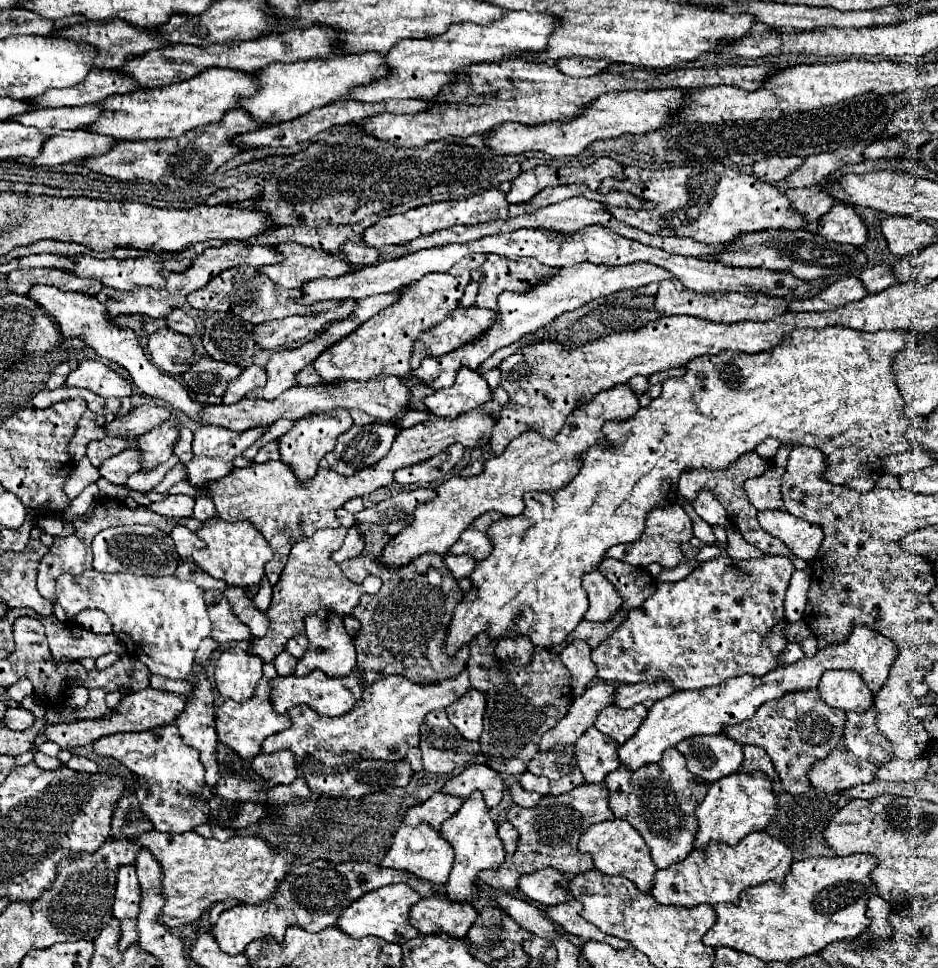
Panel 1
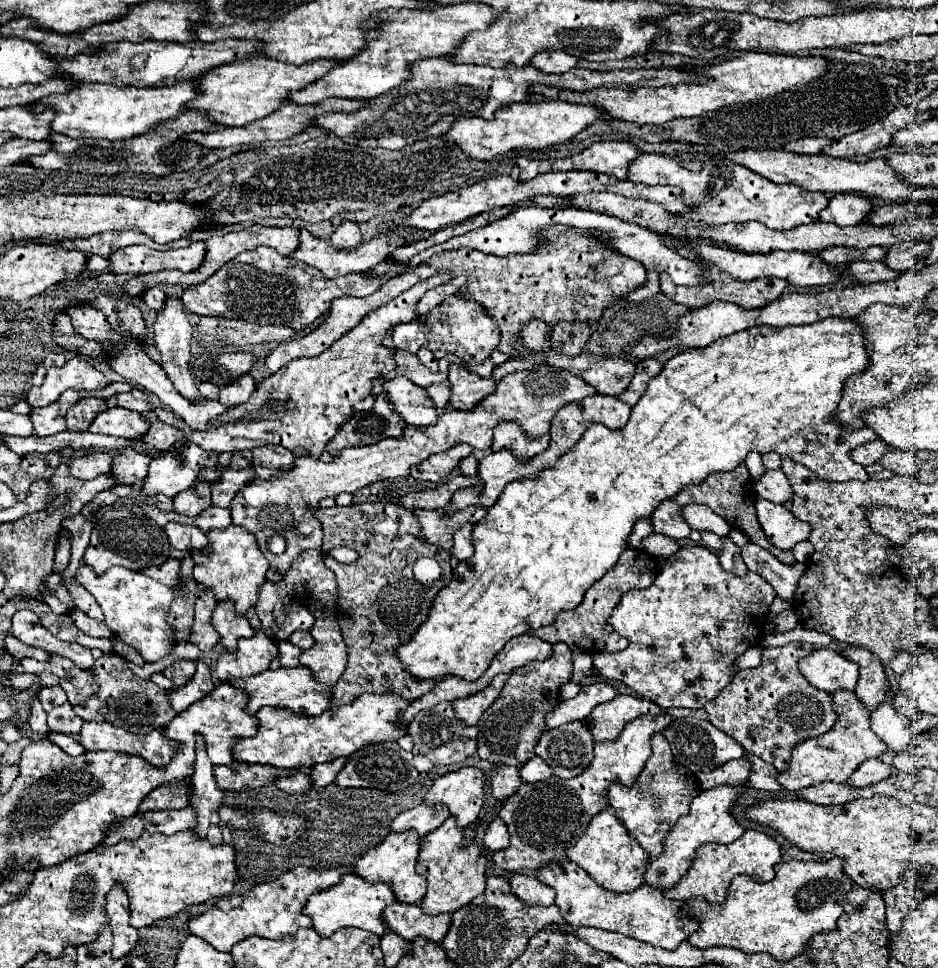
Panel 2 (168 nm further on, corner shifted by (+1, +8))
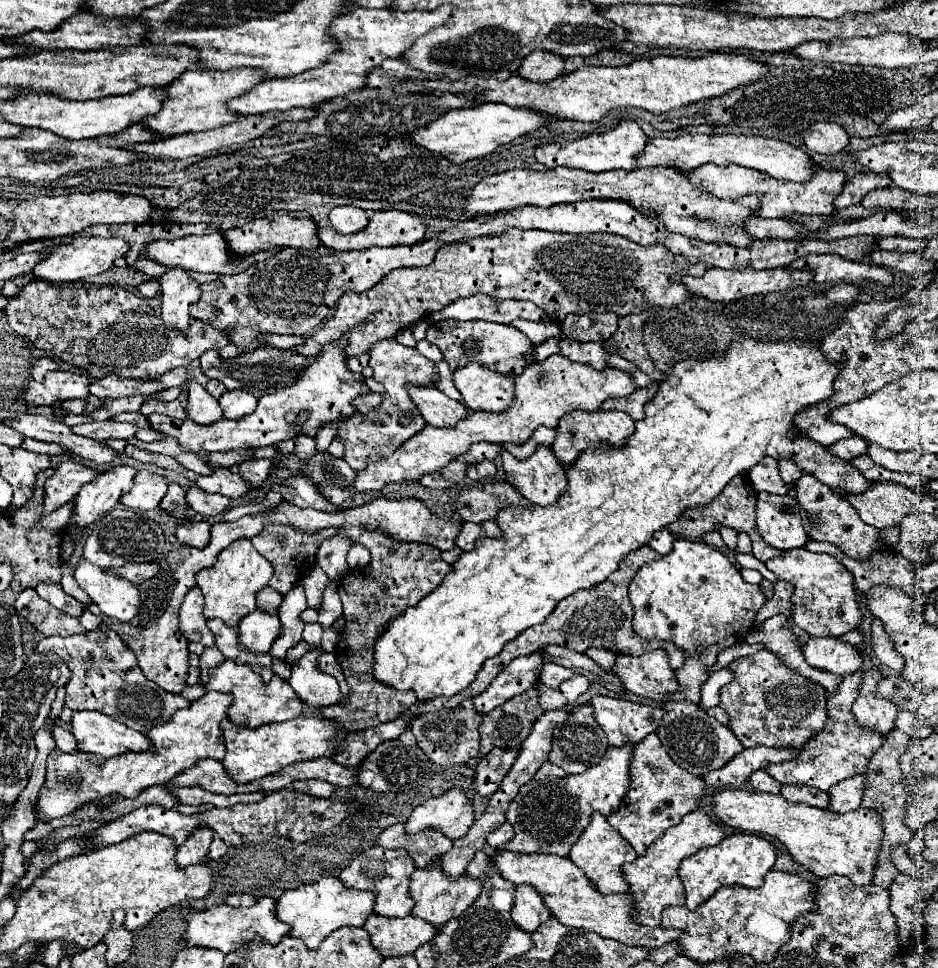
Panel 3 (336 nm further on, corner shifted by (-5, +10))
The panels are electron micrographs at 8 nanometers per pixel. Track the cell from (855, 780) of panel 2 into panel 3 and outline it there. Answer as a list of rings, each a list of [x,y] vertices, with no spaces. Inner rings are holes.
[[[854,776],[850,780],[842,780],[840,784],[834,784],[834,788],[828,790],[830,794],[828,810],[844,814],[860,808],[862,792],[864,792],[864,776]]]

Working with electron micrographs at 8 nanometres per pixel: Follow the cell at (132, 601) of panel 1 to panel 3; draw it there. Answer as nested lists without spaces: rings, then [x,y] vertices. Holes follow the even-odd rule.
[[[82,560],[74,568],[78,586],[100,606],[102,614],[128,622],[138,612],[138,588],[120,576],[106,574],[102,568]]]

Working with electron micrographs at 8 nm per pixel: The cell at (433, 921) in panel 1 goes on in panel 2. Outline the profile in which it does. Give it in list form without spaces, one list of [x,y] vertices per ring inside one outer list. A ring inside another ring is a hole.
[[[394,902],[384,910],[384,920],[392,932],[402,936],[404,940],[414,940],[416,936],[424,936],[428,940],[440,942],[452,924],[452,914],[438,914],[432,918],[420,910],[420,904],[402,904]]]

